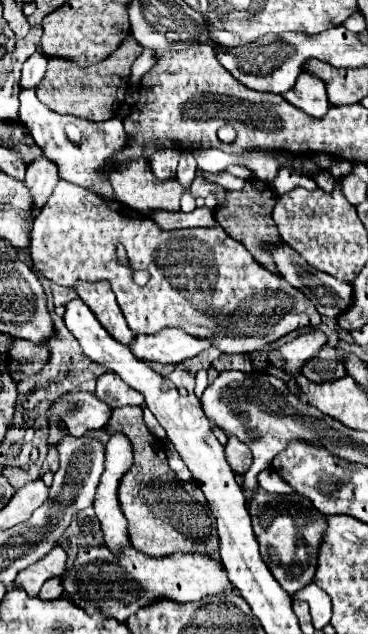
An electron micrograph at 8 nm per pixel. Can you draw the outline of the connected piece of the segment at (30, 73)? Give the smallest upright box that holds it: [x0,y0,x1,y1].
[20,52,46,88]

